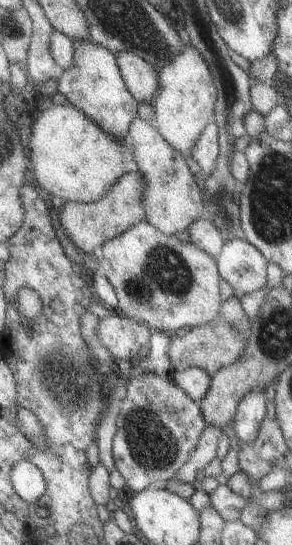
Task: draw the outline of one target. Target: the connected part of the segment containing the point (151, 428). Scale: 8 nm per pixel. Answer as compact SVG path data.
M140 371L126 384L126 395L120 402L112 455L116 469L125 479L127 493L155 487L174 478L175 473L191 456L206 427L200 406L189 398L169 375Z

